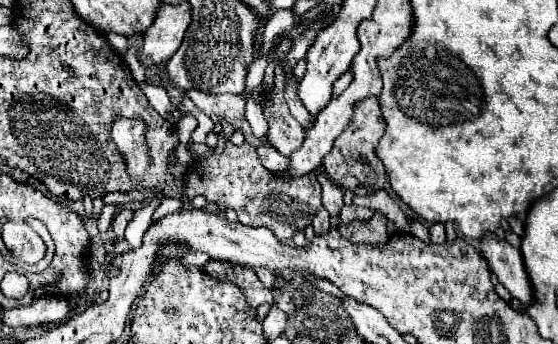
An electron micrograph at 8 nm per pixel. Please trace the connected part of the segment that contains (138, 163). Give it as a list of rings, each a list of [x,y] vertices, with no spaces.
[[[118,118],[112,126],[112,138],[126,158],[128,172],[134,180],[140,180],[148,166],[148,148],[146,148],[146,124],[142,120]]]

